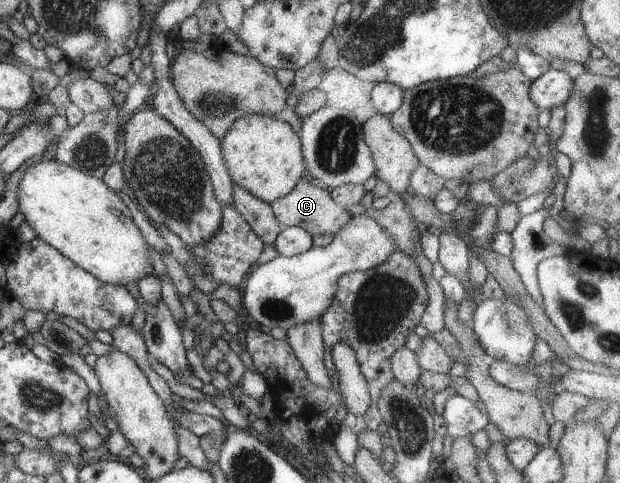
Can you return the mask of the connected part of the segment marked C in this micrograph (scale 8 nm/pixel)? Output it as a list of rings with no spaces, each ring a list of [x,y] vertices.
[[[307,176],[302,178],[287,196],[275,200],[270,206],[279,225],[283,228],[291,226],[303,228],[311,237],[319,234],[336,235],[351,218],[346,207],[335,203],[327,190],[311,184]]]

